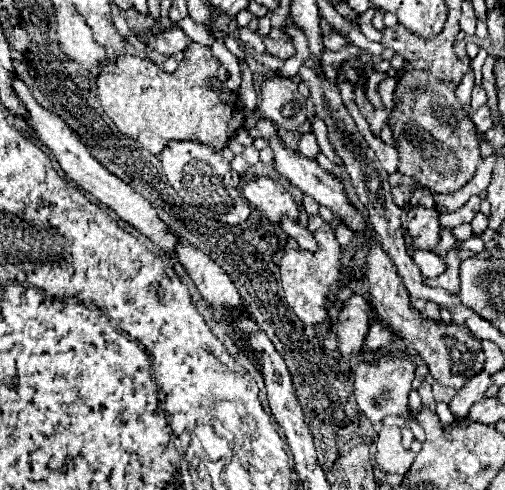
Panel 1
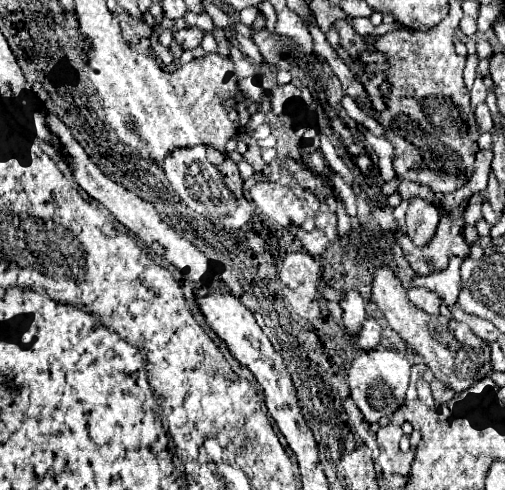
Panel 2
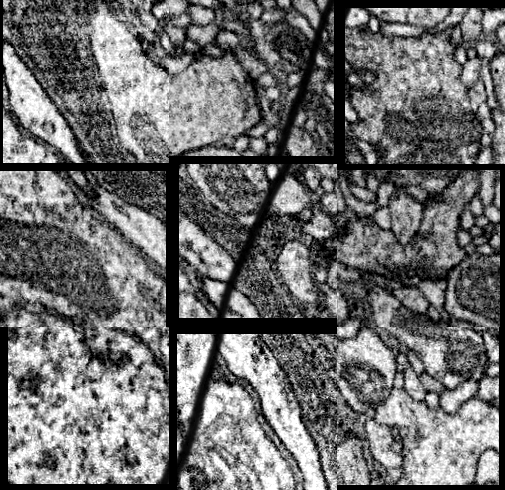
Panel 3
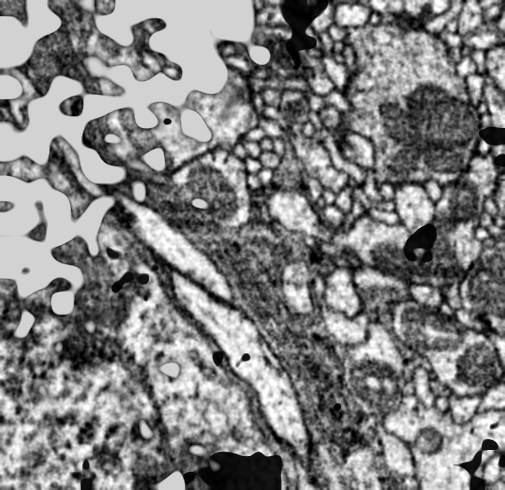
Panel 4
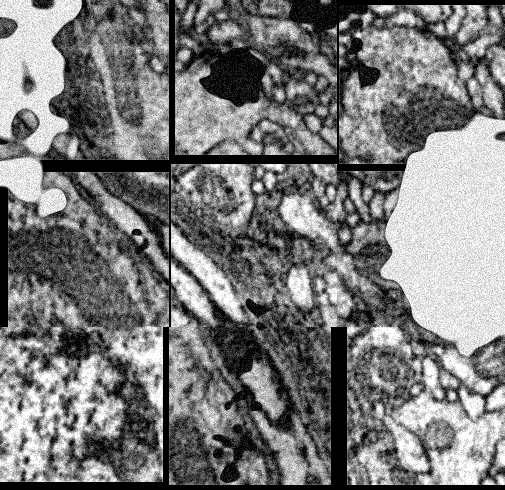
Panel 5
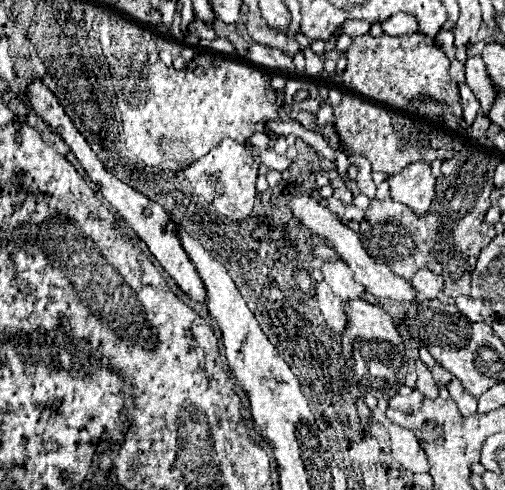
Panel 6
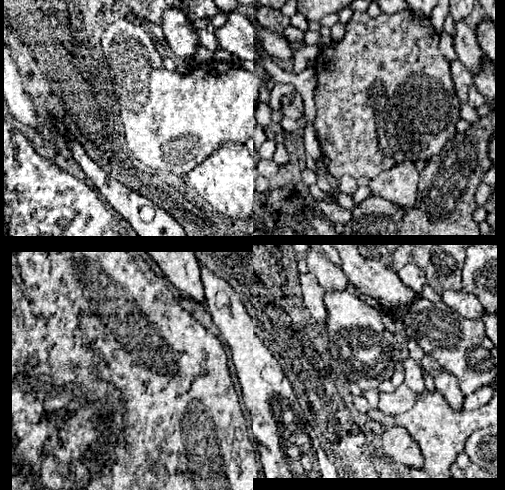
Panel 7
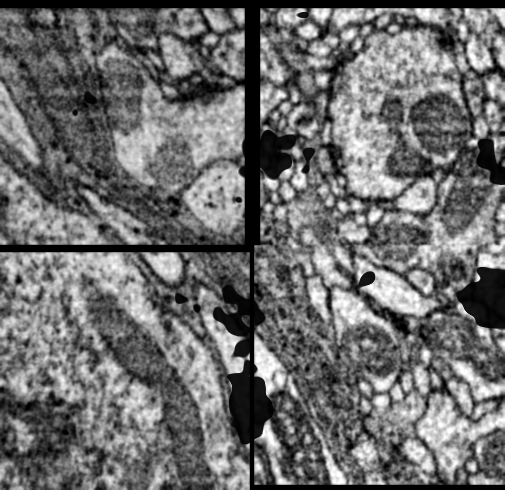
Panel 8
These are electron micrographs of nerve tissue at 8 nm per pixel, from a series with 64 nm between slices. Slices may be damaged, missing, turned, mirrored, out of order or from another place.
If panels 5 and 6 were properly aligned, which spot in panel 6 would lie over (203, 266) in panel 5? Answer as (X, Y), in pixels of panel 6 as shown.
(205, 258)

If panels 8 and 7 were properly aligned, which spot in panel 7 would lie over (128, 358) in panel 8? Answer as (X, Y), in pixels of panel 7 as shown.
(143, 358)

